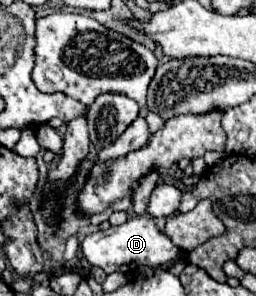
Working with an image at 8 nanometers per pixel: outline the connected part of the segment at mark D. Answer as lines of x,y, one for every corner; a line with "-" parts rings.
147,214
131,216
121,226
111,226
109,230
99,230
85,236
85,240
81,242
81,250
91,266
103,268
107,274
127,274
137,270
139,266
161,266
175,260
181,254
181,250
155,226
155,220

